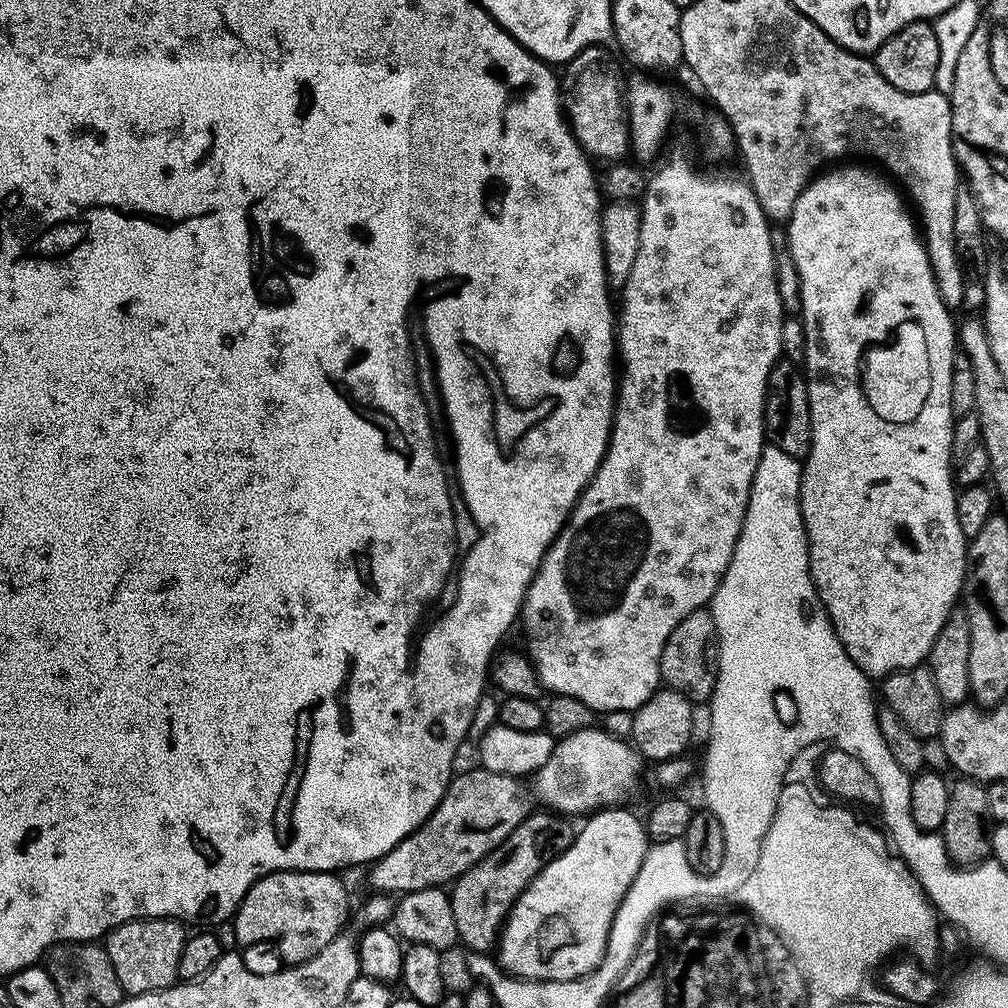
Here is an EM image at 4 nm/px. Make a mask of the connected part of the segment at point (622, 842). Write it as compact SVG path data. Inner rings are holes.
M608 806L603 810L597 811L595 814L589 815L588 820L576 833L576 838L571 846L565 852L553 855L552 861L549 862L540 873L535 876L529 883L521 896L516 899L516 903L512 905L512 911L504 926L498 941L498 949L500 948L500 964L505 973L511 974L513 977L522 980L582 980L589 976L599 968L604 956L608 953L608 939L611 934L612 920L619 909L619 904L623 902L624 895L630 890L631 884L635 880L635 876L639 872L639 868L643 864L643 860L650 847L650 841L645 825L632 812L627 812L624 806Z

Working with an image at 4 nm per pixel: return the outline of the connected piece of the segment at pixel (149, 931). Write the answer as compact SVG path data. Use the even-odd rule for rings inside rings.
M141 918L139 920L131 920L125 924L120 924L112 929L106 937L106 947L108 949L108 957L110 962L114 962L114 974L118 974L118 982L122 986L122 990L128 996L141 996L147 992L161 992L163 988L171 988L177 983L178 980L178 958L182 958L182 946L186 939L186 931L184 932L185 925L181 921L173 920L171 918Z

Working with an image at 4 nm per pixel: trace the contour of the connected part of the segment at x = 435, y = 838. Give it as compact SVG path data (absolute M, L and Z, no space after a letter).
M483 766L475 767L469 772L462 773L461 776L460 773L453 775L448 782L444 797L440 799L436 809L428 815L427 820L405 840L398 842L394 850L390 850L381 860L375 861L367 869L373 893L403 894L451 885L462 873L470 871L483 856L489 856L518 825L528 819L530 800L526 792L524 797L524 792L520 789L521 781L517 777L491 772Z

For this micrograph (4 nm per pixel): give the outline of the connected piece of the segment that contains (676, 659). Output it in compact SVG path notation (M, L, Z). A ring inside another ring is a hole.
M707 607L694 610L674 626L670 638L660 659L660 679L669 684L676 692L684 692L683 699L688 702L696 700L711 701L712 692L716 689L716 669L718 667L718 641L716 623Z

